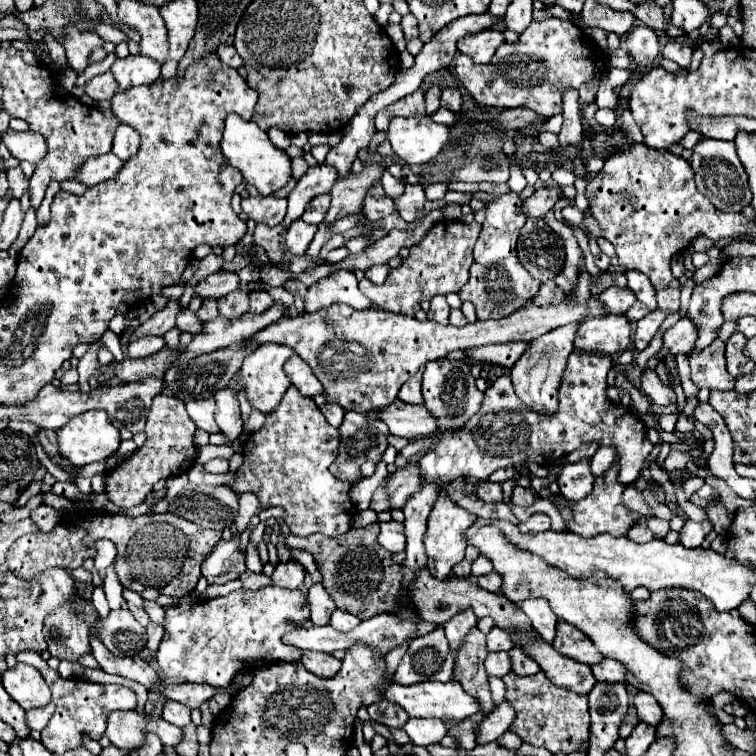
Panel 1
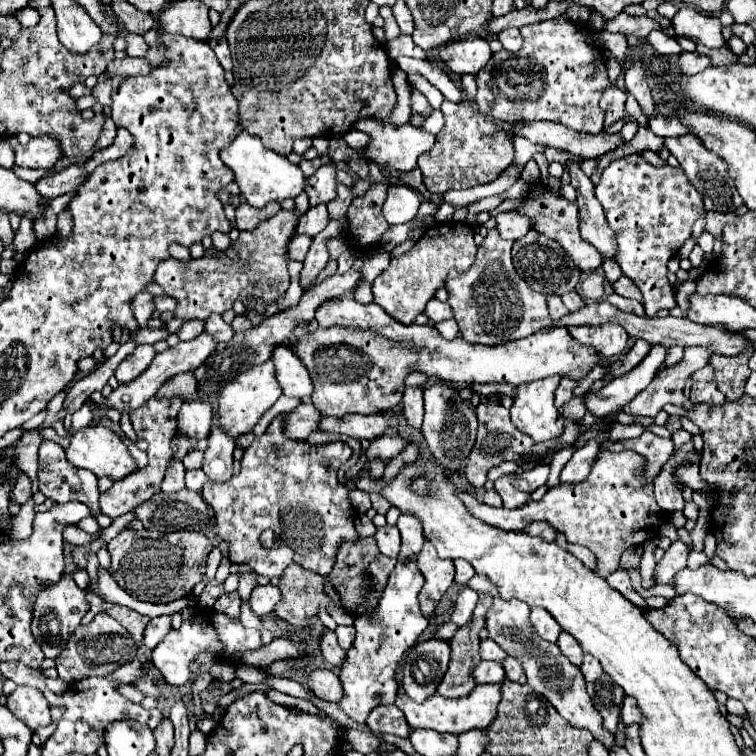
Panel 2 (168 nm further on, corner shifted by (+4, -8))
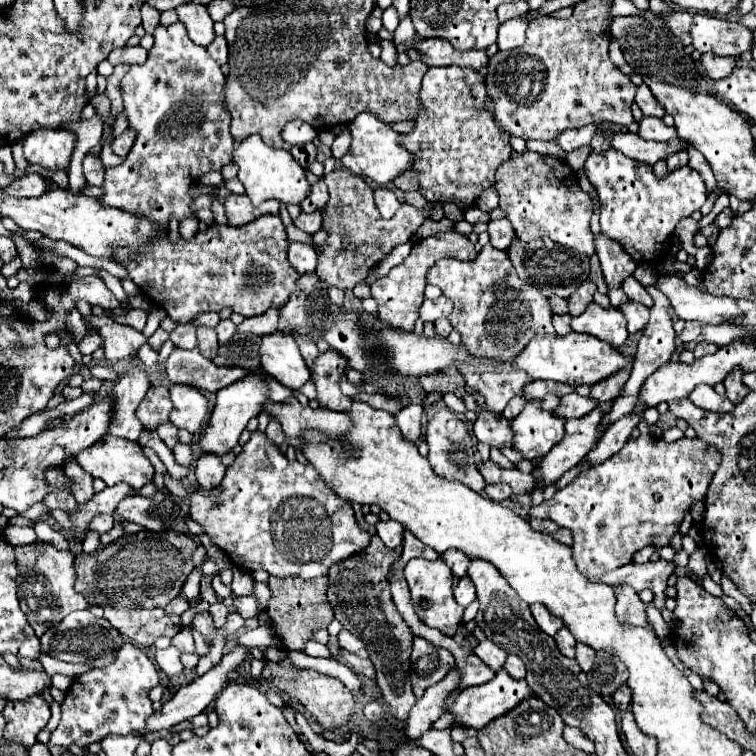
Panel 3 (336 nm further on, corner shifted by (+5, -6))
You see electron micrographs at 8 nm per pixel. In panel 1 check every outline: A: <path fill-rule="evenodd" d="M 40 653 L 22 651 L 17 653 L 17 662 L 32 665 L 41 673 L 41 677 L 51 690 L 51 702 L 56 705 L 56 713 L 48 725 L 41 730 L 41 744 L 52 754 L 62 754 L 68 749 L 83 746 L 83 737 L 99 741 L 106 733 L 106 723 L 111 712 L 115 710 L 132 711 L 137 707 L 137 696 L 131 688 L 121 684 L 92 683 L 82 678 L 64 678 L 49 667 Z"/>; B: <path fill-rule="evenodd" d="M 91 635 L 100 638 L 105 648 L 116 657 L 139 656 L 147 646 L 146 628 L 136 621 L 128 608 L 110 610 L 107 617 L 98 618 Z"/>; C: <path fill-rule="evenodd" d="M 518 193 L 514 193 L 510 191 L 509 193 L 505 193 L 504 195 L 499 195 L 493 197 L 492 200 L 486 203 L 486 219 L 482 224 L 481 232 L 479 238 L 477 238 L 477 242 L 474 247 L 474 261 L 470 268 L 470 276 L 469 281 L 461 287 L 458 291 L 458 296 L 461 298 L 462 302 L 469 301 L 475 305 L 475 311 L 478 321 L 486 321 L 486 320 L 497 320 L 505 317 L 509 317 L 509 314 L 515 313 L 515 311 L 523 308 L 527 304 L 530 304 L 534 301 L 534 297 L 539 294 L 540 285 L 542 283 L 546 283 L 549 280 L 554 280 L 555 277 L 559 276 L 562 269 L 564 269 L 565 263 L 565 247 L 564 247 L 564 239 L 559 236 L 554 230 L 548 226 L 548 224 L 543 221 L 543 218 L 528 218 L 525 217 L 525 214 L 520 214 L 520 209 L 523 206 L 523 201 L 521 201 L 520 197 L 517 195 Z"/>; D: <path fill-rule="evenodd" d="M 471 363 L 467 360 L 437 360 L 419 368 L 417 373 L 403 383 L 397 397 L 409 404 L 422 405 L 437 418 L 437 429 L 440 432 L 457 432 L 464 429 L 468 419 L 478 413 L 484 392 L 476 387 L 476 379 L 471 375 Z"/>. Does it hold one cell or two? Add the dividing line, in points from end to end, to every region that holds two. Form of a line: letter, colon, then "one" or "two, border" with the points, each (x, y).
A: one
B: one
C: two, border (527, 217), (519, 231), (519, 238), (515, 248), (518, 260), (522, 266), (541, 283)
D: two, border (423, 367), (421, 395), (424, 403)

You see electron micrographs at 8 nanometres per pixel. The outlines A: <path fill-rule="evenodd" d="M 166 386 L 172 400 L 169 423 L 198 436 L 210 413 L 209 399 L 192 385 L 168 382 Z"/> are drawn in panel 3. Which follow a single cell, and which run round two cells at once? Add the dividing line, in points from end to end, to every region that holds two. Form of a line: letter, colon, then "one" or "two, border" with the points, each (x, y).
A: one

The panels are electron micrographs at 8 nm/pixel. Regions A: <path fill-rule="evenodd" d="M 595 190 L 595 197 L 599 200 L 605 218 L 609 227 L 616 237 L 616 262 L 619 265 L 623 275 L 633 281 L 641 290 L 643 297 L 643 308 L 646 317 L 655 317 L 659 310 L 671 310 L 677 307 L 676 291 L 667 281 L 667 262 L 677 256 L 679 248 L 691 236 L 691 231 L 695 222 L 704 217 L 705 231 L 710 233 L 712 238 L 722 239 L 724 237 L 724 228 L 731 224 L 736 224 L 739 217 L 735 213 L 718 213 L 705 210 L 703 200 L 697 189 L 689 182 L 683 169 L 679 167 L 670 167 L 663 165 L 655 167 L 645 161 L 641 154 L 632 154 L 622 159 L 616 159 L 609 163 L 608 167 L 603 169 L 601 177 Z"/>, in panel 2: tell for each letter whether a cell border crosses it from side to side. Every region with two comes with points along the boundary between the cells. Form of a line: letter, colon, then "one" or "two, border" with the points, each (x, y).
A: one

